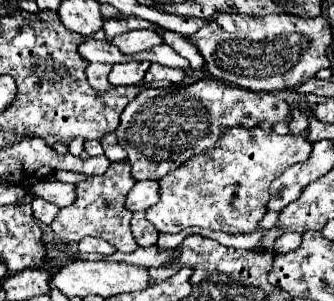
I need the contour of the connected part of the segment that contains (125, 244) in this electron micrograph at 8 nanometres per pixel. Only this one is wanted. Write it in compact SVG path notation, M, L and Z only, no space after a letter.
M127 161L111 163L107 173L101 177L87 177L85 181L77 183L75 203L57 213L55 221L51 223L53 233L63 241L73 241L73 243L79 243L87 235L101 237L107 243L115 245L117 251L133 253L137 249L137 243L129 229L131 211L125 209L125 197L133 185L135 185L135 179L131 177L131 167Z

